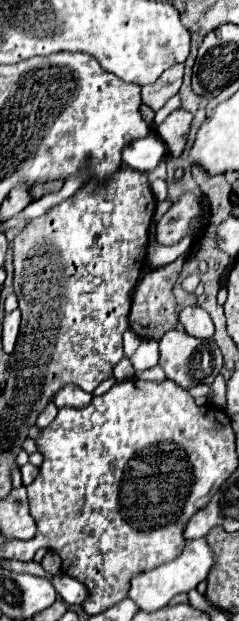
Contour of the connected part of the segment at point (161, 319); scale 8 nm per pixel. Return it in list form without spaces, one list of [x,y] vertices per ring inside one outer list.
[[[186,254],[178,256],[172,264],[156,268],[156,270],[148,270],[142,280],[138,282],[136,290],[134,290],[134,298],[132,298],[132,310],[130,310],[130,328],[142,338],[142,340],[158,340],[164,332],[176,328],[178,324],[178,314],[176,314],[176,300],[172,296],[172,286],[178,280],[178,274],[182,270],[182,264],[186,262]]]

